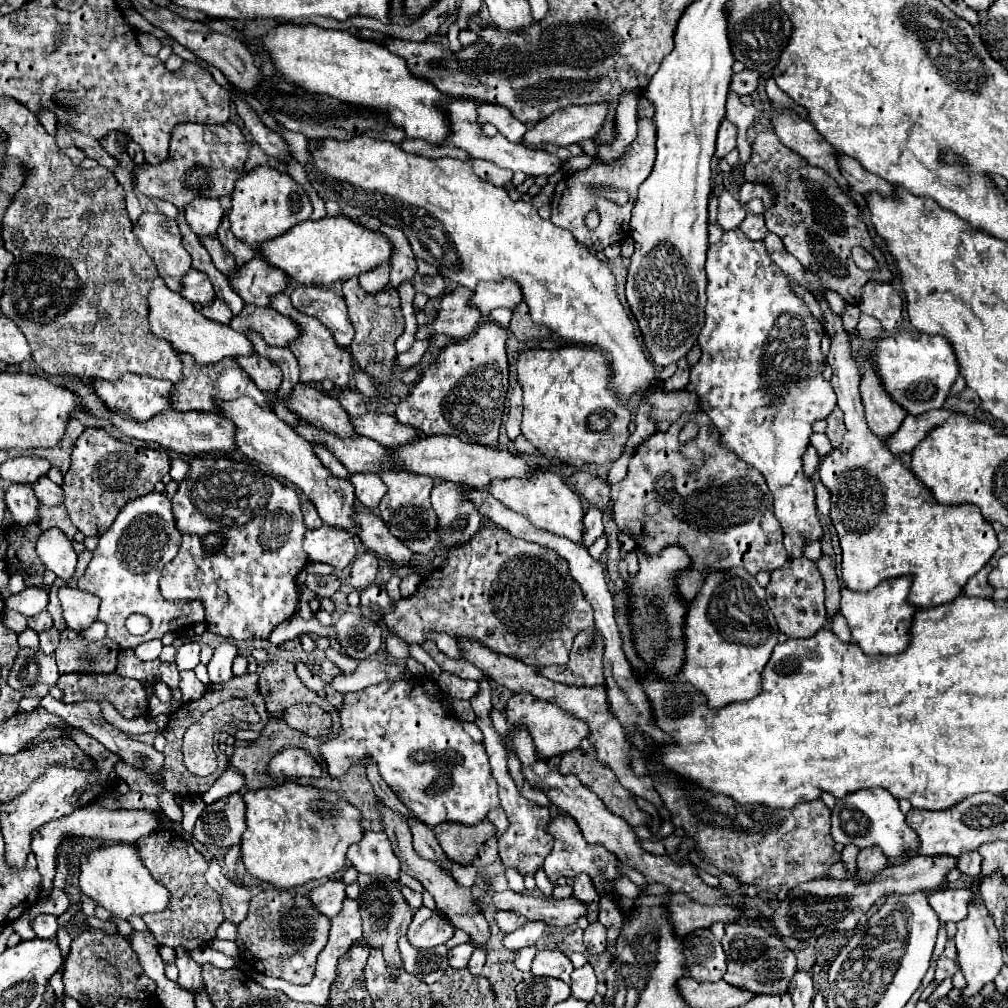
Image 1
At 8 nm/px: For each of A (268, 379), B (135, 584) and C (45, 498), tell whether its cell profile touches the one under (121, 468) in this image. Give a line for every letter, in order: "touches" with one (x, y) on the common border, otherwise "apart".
A: apart
B: touches (122, 508)
C: touches (63, 494)

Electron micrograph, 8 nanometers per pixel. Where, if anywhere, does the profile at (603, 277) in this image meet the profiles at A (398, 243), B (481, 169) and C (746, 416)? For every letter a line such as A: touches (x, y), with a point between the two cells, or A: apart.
A: touches (405, 236)
B: touches (483, 179)
C: touches (693, 394)

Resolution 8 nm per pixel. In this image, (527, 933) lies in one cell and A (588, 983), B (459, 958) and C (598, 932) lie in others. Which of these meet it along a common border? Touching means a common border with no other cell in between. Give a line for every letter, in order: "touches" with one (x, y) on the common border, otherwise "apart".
A: apart
B: apart
C: apart

